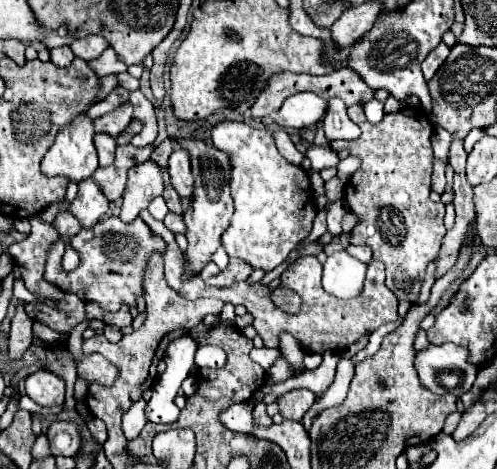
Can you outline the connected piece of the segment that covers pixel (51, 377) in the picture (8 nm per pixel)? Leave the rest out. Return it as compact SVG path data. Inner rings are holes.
M39 369L25 379L25 391L37 405L43 407L63 405L65 401L65 381L45 369Z

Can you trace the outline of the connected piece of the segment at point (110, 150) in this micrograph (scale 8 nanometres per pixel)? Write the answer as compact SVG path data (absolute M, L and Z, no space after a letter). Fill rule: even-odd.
M99 133L99 135L95 135L95 149L97 149L97 155L99 155L99 165L107 167L113 161L117 143L115 143L113 137L107 137L105 133Z

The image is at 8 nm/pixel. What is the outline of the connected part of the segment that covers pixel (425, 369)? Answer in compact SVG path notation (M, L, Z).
M443 343L443 345L429 345L423 351L417 351L415 355L415 369L419 375L419 381L429 391L447 391L441 385L441 373L459 371L461 375L477 375L477 367L467 363L467 349L455 345L455 343Z

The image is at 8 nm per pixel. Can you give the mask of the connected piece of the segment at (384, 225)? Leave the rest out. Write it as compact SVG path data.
M353 105L347 111L351 121L361 127L361 137L353 141L335 141L333 149L343 147L363 161L361 169L345 185L345 201L361 219L361 223L347 233L347 239L351 245L369 245L373 249L373 259L383 261L387 267L385 285L397 295L397 299L413 303L419 297L425 267L437 257L445 237L445 205L429 199L433 125L421 107L409 105L397 113L385 115L375 125L367 121L363 105Z

